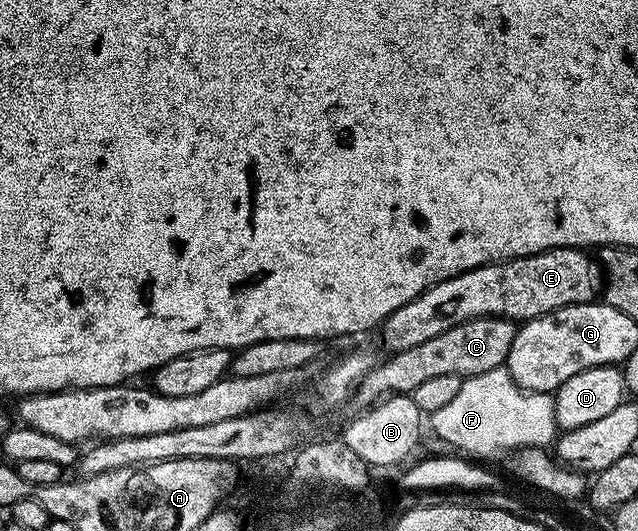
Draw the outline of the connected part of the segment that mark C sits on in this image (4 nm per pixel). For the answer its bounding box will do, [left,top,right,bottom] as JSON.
[353,316,516,410]

